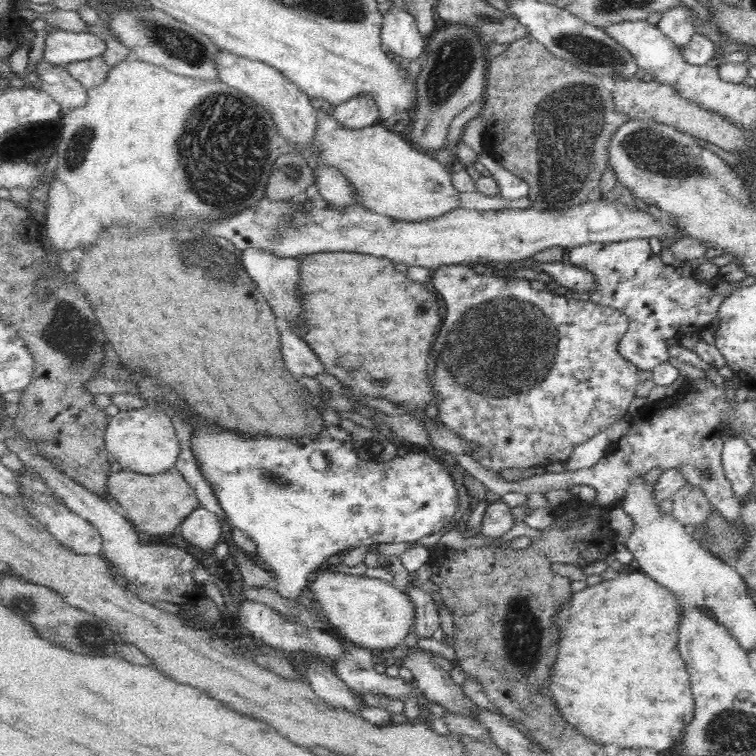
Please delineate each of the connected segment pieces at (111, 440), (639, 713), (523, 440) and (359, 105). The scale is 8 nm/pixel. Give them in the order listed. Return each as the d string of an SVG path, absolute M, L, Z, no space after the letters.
M155 405L120 410L118 414L111 416L103 439L114 460L125 469L140 474L158 474L174 467L181 451L170 417Z
M634 572L627 575L620 574L617 578L602 580L595 585L587 585L581 591L574 592L570 600L562 606L562 610L557 615L560 632L562 632L562 650L556 666L553 684L551 685L551 695L560 707L562 715L566 721L580 729L586 736L601 742L604 745L615 744L619 748L624 747L646 747L654 748L660 752L676 744L682 738L683 731L690 724L694 716L695 701L692 698L689 674L686 664L678 654L678 640L680 626L682 625L682 605L676 600L676 597L665 587L659 585L655 580L648 578L644 573Z
M452 264L442 266L440 268L436 268L432 272L432 281L429 285L433 290L439 294L446 307L446 314L444 318L444 322L440 328L440 338L436 338L436 348L434 348L434 356L436 356L436 366L435 366L435 380L434 380L434 390L438 391L438 402L436 402L437 410L438 410L438 420L441 421L441 424L446 426L446 429L450 431L451 434L456 435L460 440L465 442L469 442L469 448L466 453L470 454L482 468L486 468L486 470L490 470L490 472L494 472L494 474L498 475L500 470L506 470L506 468L532 468L532 467L545 467L548 464L554 464L554 462L565 462L567 458L570 456L573 448L581 445L583 442L588 441L594 436L600 434L600 432L604 432L608 426L612 426L614 421L618 422L620 418L622 418L626 413L628 413L628 406L630 406L630 402L632 402L632 398L636 396L636 386L640 384L640 382L644 382L644 380L652 379L652 370L642 370L639 369L630 359L622 356L620 351L618 351L618 346L621 345L621 340L624 338L628 328L629 328L629 318L621 311L611 306L604 306L598 303L594 303L592 301L576 301L572 298L568 299L564 296L555 294L548 289L545 290L533 290L530 282L524 280L523 278L519 278L518 280L512 280L512 278L504 278L504 276L494 276L494 278L486 278L486 276L480 276L478 272L472 270L468 265L464 264Z
M369 96L352 98L330 110L334 120L348 130L362 130L381 123L379 110Z

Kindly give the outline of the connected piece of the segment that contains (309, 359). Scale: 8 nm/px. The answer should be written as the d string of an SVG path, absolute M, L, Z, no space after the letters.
M282 326L280 332L280 352L284 356L286 368L294 376L314 377L324 373L324 365L310 345L306 344L296 332Z

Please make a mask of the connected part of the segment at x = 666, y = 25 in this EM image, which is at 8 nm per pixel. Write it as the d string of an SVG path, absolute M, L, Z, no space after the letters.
M676 5L662 12L662 18L655 25L680 47L688 44L697 33L694 18L693 9L687 5Z

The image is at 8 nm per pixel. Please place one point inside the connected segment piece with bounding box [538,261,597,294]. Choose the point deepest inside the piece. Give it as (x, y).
(573, 277)

